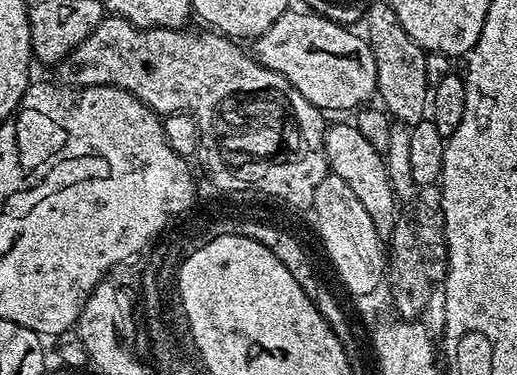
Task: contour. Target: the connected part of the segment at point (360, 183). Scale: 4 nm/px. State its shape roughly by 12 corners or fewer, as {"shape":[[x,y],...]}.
{"shape":[[330,124],[330,174],[355,191],[375,231],[399,220],[382,150],[356,124]]}

